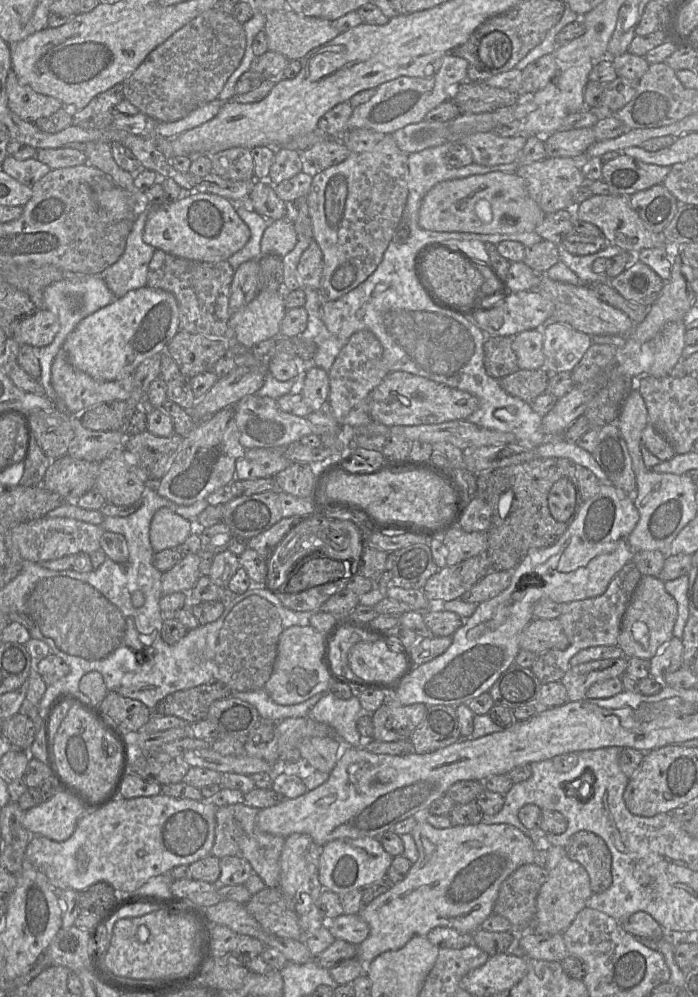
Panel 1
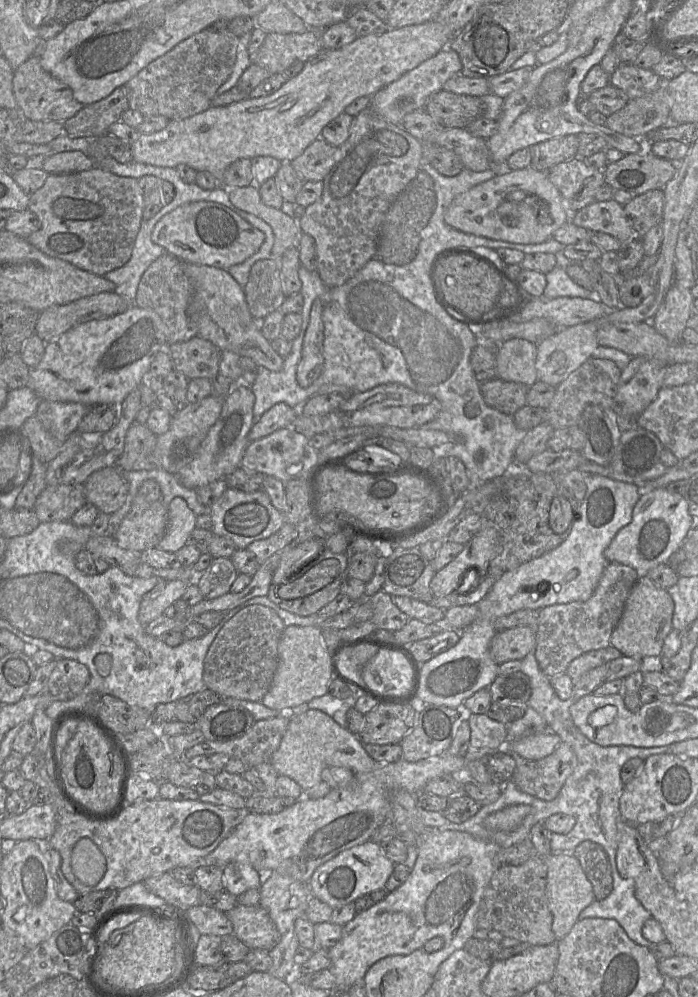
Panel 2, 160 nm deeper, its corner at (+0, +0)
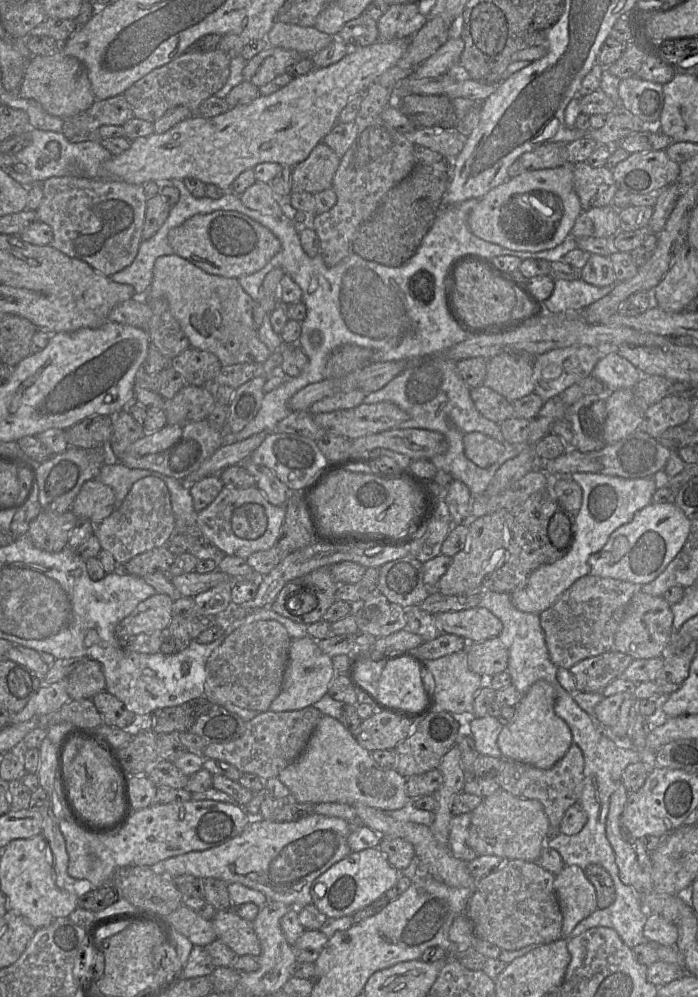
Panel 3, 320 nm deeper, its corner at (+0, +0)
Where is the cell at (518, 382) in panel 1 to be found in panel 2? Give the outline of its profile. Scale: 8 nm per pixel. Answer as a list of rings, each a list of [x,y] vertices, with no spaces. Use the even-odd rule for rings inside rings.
[[[494,377],[480,384],[485,403],[498,411],[513,415],[526,404],[529,387],[518,382],[505,381]]]

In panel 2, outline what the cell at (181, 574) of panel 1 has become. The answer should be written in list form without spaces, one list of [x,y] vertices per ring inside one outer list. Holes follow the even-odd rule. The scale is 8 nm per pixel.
[[[160,580],[141,600],[138,612],[140,623],[147,625],[162,616],[168,606],[182,598],[189,584],[182,580]]]

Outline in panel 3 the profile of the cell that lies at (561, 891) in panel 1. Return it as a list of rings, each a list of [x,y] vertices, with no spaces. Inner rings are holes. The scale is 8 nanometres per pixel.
[[[565,865],[555,875],[553,885],[563,916],[561,933],[566,937],[580,921],[598,909],[596,892],[584,870],[576,865]]]

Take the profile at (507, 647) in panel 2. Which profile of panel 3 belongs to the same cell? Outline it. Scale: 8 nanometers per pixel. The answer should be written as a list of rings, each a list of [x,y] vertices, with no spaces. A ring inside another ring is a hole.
[[[499,637],[467,643],[465,651],[469,669],[484,678],[491,678],[507,669],[508,650]]]

